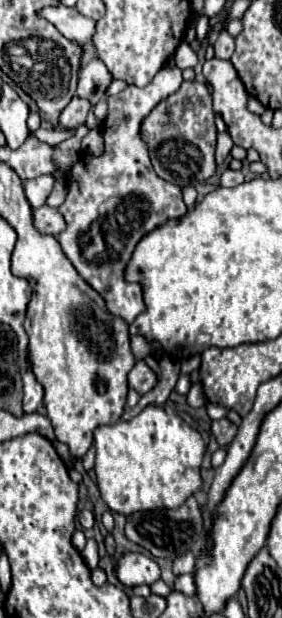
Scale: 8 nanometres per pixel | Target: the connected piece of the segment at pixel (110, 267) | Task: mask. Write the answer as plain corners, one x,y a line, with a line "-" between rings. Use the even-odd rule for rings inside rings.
165,66
145,88
127,86
123,92
107,98
109,114
105,122
111,122
111,126
105,126
105,150
101,156
81,154
71,166
67,174
67,198
59,206
67,228
57,234
57,242
65,256
81,278
103,296
109,312
121,316
127,324
145,310
141,286
123,280
129,254
149,230
157,228
165,218
177,218
187,210
181,198
181,188
155,174
147,146
139,138
143,118
161,100
177,92
181,82
181,70

